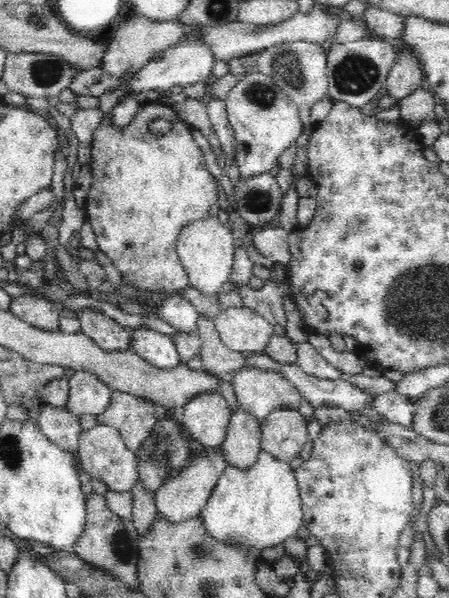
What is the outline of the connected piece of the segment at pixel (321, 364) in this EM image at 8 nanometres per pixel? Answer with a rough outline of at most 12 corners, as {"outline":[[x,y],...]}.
{"outline":[[297,343],[297,362],[310,376],[341,380],[345,376],[312,344]]}

